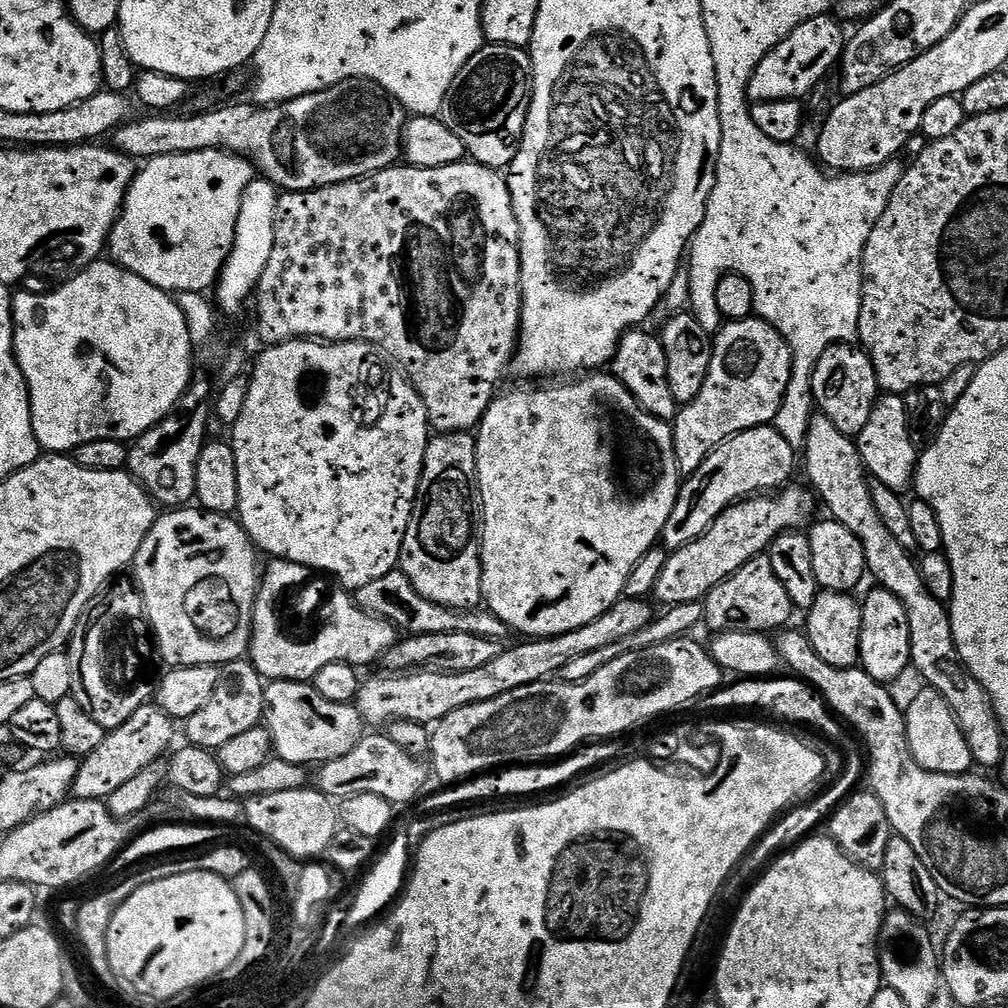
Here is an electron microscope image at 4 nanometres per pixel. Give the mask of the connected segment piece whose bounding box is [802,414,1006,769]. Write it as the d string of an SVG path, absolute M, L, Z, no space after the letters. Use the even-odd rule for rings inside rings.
M813 414L802 449L802 472L803 468L808 475L807 483L811 491L818 497L819 503L821 500L828 507L827 515L846 526L846 530L850 530L850 534L862 542L867 575L873 576L879 587L890 590L890 594L894 594L894 598L906 606L906 622L910 622L911 667L917 668L924 679L923 683L938 690L938 694L946 698L946 706L954 710L954 718L970 746L973 761L984 768L995 769L1006 756L1005 733L1000 731L1000 723L984 688L964 671L960 663L946 605L938 602L938 598L926 590L919 563L910 553L902 550L902 546L898 546L896 539L890 535L890 529L882 523L882 518L878 518L878 510L874 510L872 499L868 496L869 481L855 439L842 434L842 430L838 430L830 418Z

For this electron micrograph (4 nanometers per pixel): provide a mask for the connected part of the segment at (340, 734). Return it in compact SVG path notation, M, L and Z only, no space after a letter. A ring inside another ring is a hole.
M274 680L265 687L262 724L268 729L272 751L279 759L305 766L319 766L350 754L366 732L355 703L330 702L318 694L313 684L302 680Z

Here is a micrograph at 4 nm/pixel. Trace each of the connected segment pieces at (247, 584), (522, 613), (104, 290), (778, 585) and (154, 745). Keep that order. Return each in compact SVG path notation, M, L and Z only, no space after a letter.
M181 506L175 510L165 511L157 515L150 534L142 542L134 561L134 580L144 597L144 611L150 625L151 635L154 637L158 656L165 660L165 665L173 668L189 668L190 666L202 666L203 664L222 665L229 664L235 660L243 660L249 655L252 642L252 612L256 609L256 594L262 579L262 564L256 561L258 549L252 540L244 533L239 519L231 515L223 516L217 512L206 512L199 506Z
M596 370L591 374L581 375L579 378L568 378L563 382L544 382L541 388L528 388L532 386L520 386L524 388L516 388L513 392L497 395L493 399L492 405L486 410L486 414L481 418L476 437L476 487L478 489L478 512L482 517L482 535L480 536L480 561L482 562L482 597L483 603L486 605L487 611L494 613L498 619L513 633L521 632L524 638L543 638L545 636L561 636L567 632L578 630L582 626L586 626L590 622L594 622L602 614L606 614L606 610L610 610L616 605L616 601L624 596L624 587L626 586L626 578L630 578L630 570L634 570L634 566L638 562L638 558L642 558L642 554L646 554L646 550L657 547L658 541L664 535L664 527L670 518L670 514L676 505L676 499L680 493L682 477L678 470L678 462L674 458L674 438L672 437L672 425L669 421L659 420L656 416L651 416L646 410L640 408L640 403L634 398L634 394L630 394L630 390L626 390L626 386L621 382L615 374L609 374L604 370Z
M97 262L88 265L80 272L77 272L75 276L65 279L61 288L56 288L53 292L48 292L45 296L39 296L36 292L16 292L12 298L12 325L15 326L14 330L14 346L16 347L16 361L18 366L22 370L24 375L24 381L28 384L28 393L30 394L30 406L32 407L32 421L34 422L34 434L36 435L36 441L39 442L41 449L48 454L68 454L75 450L78 446L82 446L86 442L94 442L95 440L122 440L125 442L131 442L136 440L142 434L146 434L146 430L150 430L158 422L162 422L169 416L169 414L179 405L180 399L184 397L184 393L188 390L188 385L192 383L194 379L194 373L192 373L192 354L194 354L194 347L191 344L189 331L186 326L186 318L183 317L182 310L179 308L177 301L173 299L167 292L163 292L158 286L154 286L150 282L146 282L142 278L138 278L138 274L128 272L125 268L120 267L115 262Z
M766 554L748 560L730 579L723 580L714 590L710 590L702 601L704 605L703 623L709 624L713 633L721 632L763 632L775 633L794 615L790 597L782 587L782 582L774 578L774 566Z
M149 702L142 705L130 714L130 718L126 718L126 722L122 722L122 726L105 731L94 754L80 760L80 772L72 783L71 795L78 800L104 800L147 767L157 763L161 759L159 756L173 747L172 735L175 732L178 732L177 725L159 704Z

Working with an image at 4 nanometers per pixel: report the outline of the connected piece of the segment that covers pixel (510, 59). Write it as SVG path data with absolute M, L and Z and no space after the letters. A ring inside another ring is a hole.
M485 43L484 47L458 70L438 119L458 138L475 163L504 170L518 154L524 137L528 107L532 101L532 57L523 48Z

